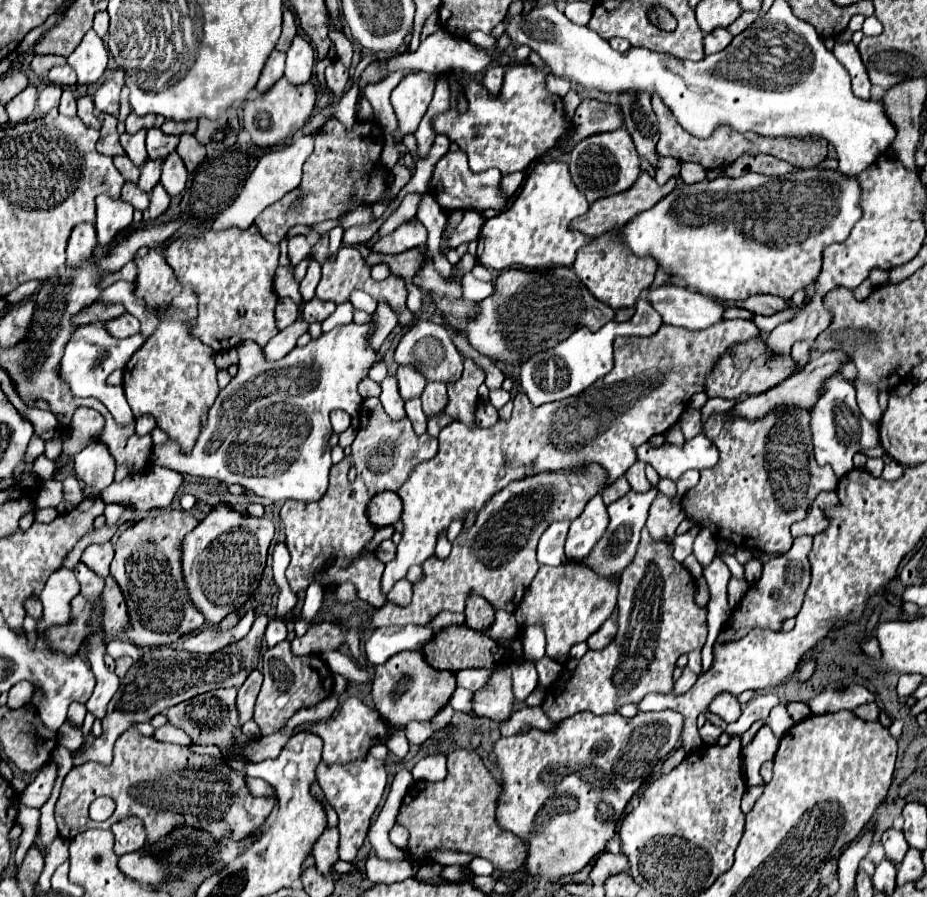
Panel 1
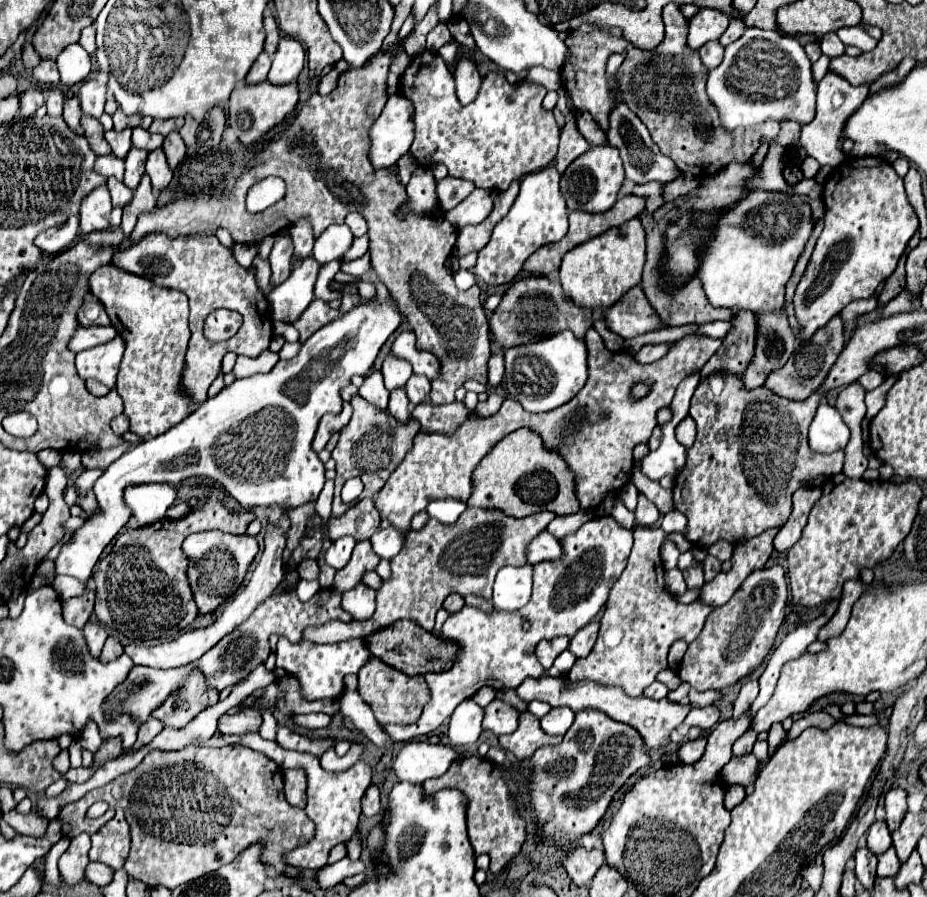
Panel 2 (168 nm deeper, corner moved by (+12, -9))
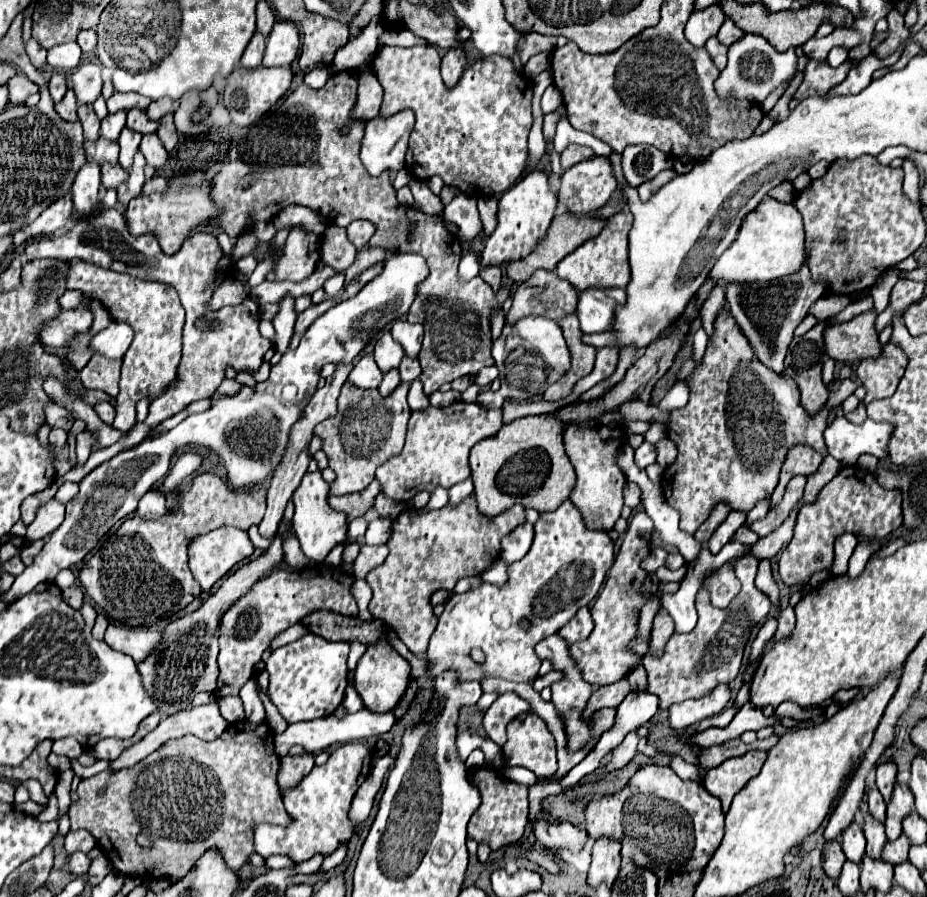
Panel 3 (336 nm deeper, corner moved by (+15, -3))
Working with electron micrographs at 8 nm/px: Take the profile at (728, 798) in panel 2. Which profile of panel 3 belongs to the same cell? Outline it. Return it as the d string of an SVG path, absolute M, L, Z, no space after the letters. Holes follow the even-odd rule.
M749 752L745 756L729 758L721 766L711 768L703 780L703 786L709 794L721 800L721 808L727 814L733 796L747 786L751 778L761 772L761 766L767 758L767 752Z

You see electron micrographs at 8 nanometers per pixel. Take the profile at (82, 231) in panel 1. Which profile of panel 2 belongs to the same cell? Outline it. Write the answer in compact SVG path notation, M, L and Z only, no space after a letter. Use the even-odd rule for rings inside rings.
M70 216L64 224L48 228L36 238L38 248L46 248L48 254L66 250L78 238L78 216Z

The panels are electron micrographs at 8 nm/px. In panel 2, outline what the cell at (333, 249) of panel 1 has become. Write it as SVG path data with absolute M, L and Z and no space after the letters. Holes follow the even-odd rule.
M308 256L292 270L286 282L270 292L268 304L274 320L292 324L308 308L308 304L314 300L314 280L318 270L320 264Z

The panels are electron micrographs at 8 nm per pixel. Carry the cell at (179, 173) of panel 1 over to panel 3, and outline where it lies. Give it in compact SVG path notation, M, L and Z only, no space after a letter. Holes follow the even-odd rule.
M155 132L143 136L143 140L141 140L141 144L139 144L139 150L143 152L147 164L151 164L151 166L155 166L155 168L163 166L165 160L167 160L167 150L165 150L163 142L159 140L159 136L157 136Z

